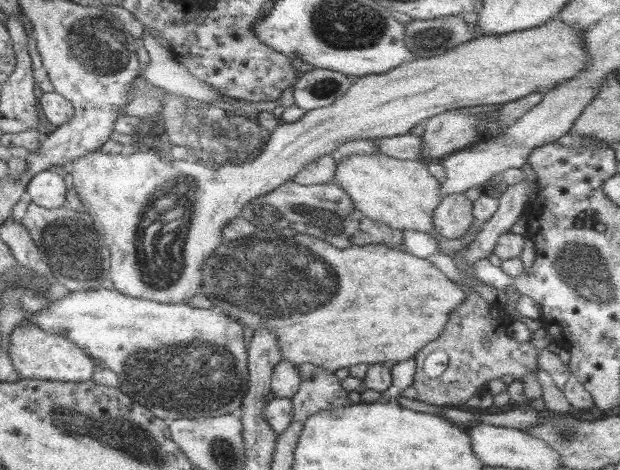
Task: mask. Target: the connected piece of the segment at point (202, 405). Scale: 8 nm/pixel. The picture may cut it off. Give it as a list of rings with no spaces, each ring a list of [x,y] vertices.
[[[101,288],[71,291],[62,299],[50,301],[29,319],[44,331],[72,340],[95,364],[113,370],[121,383],[119,388],[126,396],[167,422],[179,418],[236,414],[247,393],[250,378],[244,326],[213,308],[191,308],[187,303],[163,304],[125,296],[114,288]]]

